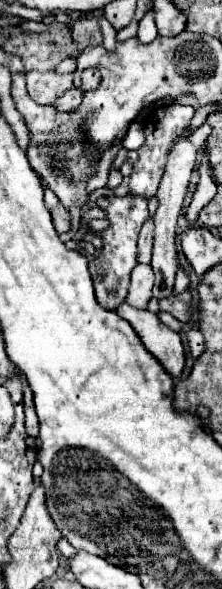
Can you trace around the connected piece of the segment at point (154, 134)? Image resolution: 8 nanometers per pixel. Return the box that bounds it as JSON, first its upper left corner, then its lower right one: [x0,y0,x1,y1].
[130,103,194,199]

